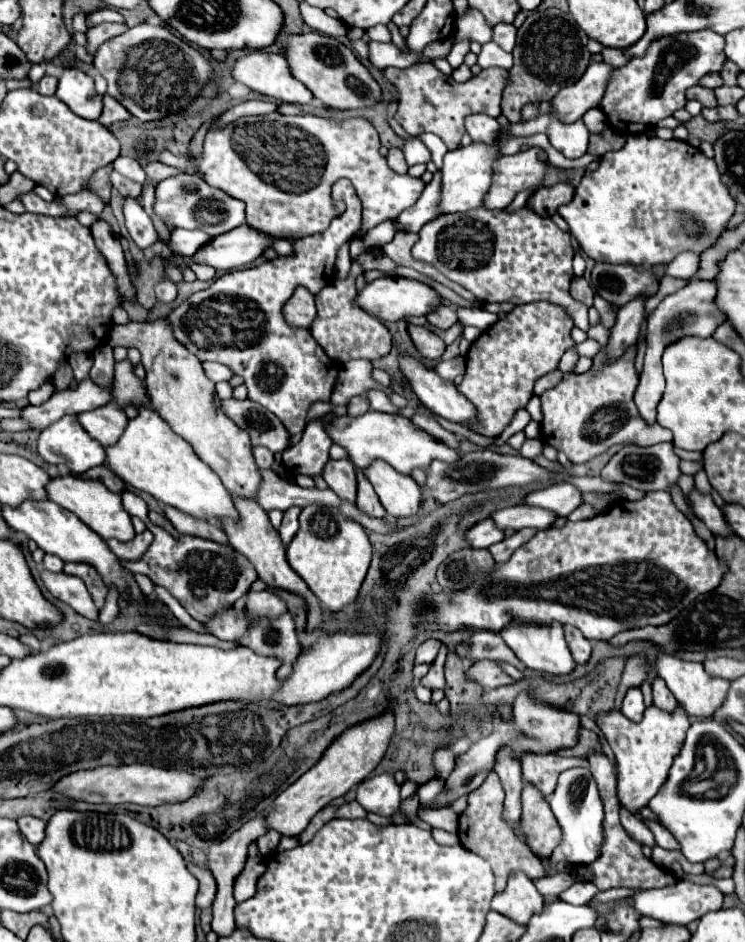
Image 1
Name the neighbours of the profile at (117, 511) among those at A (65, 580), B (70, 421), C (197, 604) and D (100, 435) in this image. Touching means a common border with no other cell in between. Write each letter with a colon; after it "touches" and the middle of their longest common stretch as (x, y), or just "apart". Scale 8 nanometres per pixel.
A: apart
B: touches (72, 472)
C: touches (123, 505)
D: apart

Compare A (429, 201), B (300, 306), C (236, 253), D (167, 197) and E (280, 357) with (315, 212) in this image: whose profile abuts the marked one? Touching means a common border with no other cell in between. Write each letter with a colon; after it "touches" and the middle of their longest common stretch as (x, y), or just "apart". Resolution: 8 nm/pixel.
A: touches (411, 205)
B: apart
C: touches (260, 230)
D: touches (226, 193)
E: touches (357, 196)

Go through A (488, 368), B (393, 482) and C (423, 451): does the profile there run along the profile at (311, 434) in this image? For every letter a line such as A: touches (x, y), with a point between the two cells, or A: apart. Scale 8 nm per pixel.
A: apart
B: apart
C: touches (325, 429)

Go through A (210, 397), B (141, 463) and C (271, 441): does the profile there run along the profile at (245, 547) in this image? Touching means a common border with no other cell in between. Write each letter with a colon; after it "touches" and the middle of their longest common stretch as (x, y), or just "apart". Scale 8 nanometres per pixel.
A: touches (243, 497)
B: touches (229, 517)
C: apart

